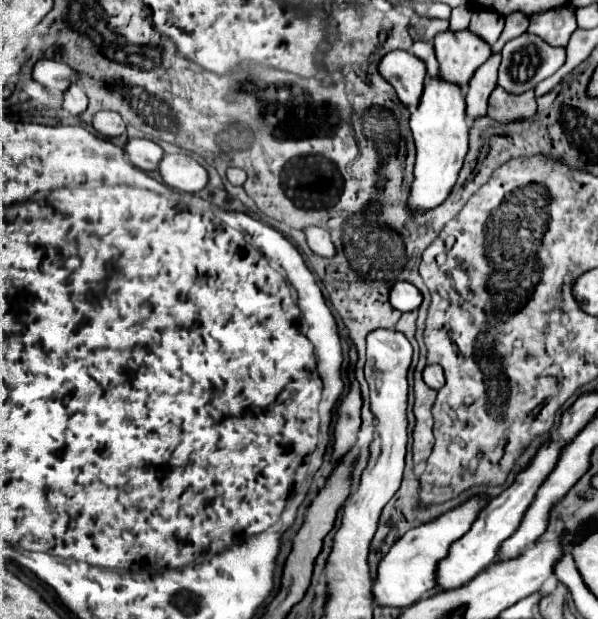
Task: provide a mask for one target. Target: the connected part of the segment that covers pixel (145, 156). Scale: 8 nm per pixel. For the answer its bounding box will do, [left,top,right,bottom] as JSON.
[126,138,164,172]

